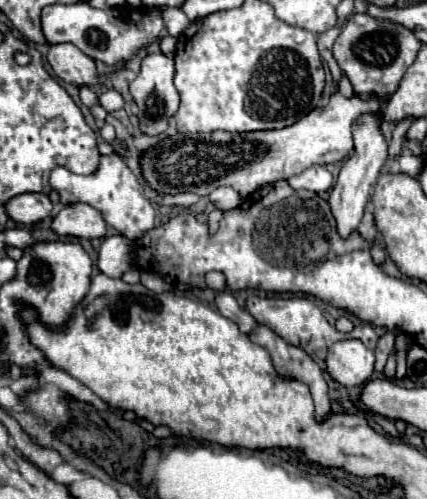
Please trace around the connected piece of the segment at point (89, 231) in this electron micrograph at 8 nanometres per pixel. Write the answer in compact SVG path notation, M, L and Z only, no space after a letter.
M70 204L58 212L52 220L52 232L58 236L74 236L84 240L104 238L106 236L106 220L102 214L90 204Z

